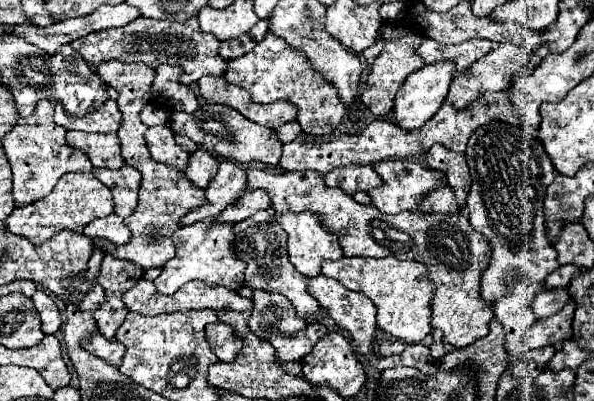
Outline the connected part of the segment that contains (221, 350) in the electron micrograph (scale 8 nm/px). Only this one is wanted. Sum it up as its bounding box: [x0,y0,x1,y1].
[205,321,243,363]

